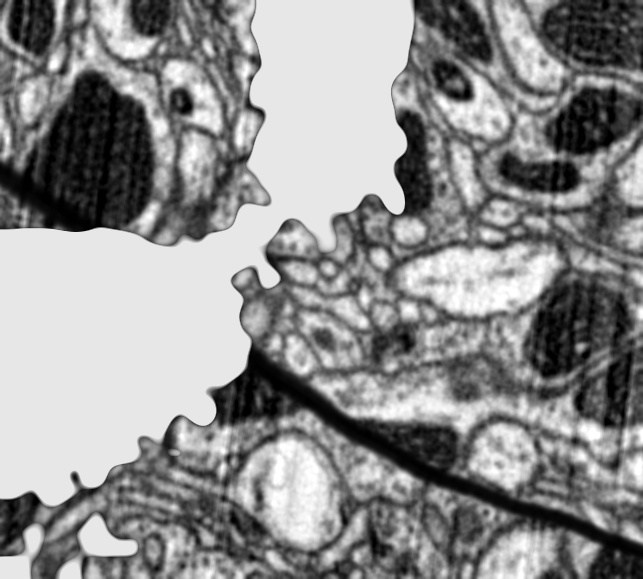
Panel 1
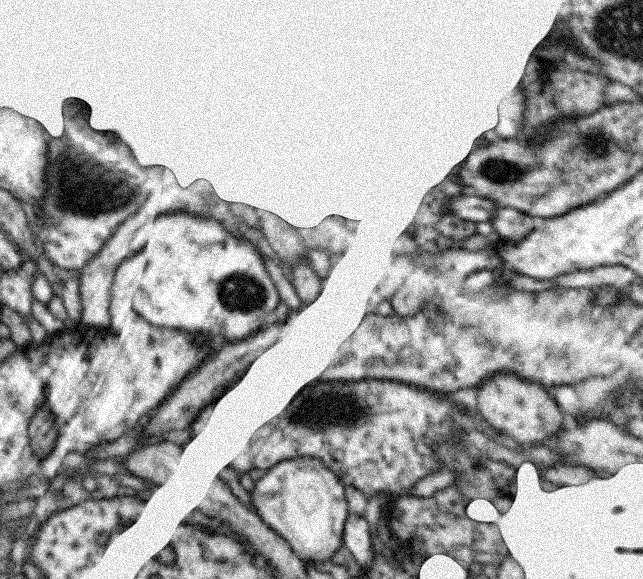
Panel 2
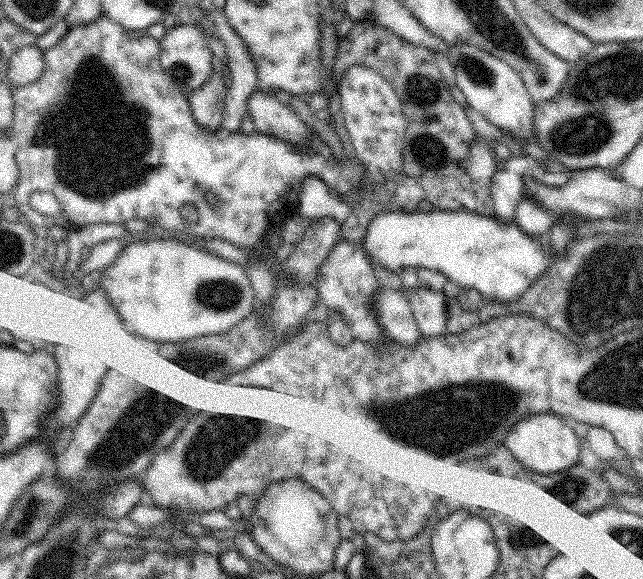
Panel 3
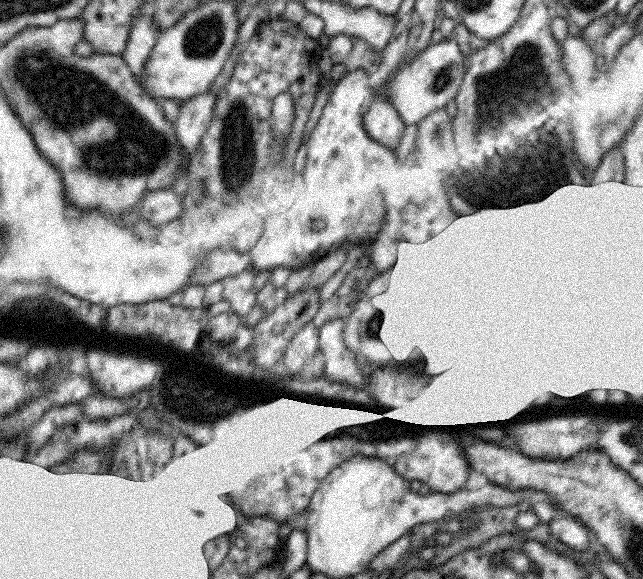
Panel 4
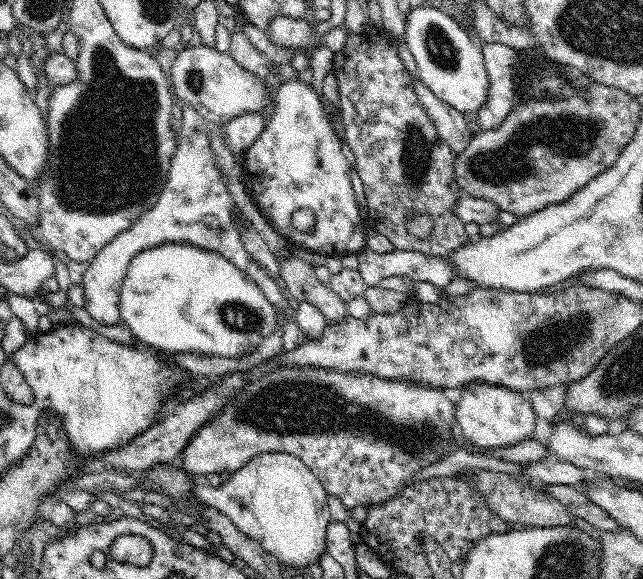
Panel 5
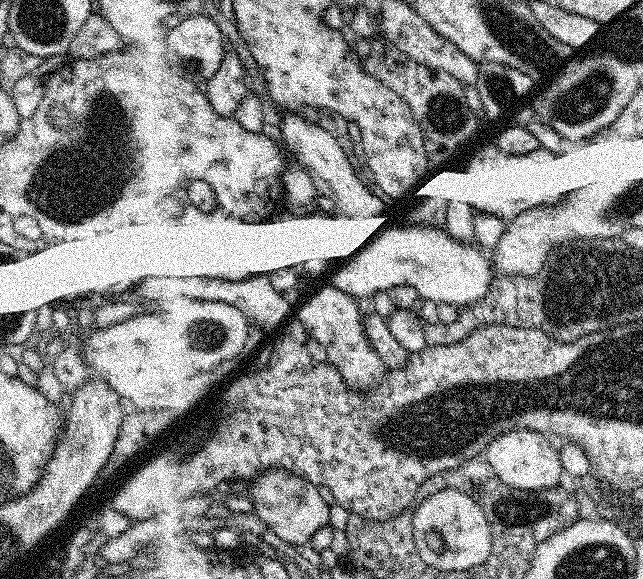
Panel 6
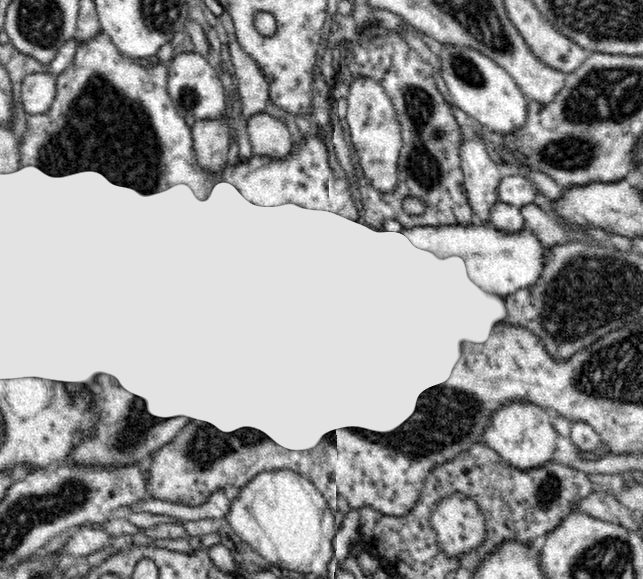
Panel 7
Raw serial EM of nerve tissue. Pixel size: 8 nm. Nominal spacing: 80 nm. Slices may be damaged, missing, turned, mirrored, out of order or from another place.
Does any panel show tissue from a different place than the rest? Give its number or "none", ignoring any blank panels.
none

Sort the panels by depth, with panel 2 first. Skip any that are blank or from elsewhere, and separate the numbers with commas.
2, 5, 4, 1, 7, 3, 6

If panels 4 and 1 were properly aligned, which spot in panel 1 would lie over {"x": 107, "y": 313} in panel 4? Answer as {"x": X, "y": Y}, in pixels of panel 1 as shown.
{"x": 508, "y": 319}

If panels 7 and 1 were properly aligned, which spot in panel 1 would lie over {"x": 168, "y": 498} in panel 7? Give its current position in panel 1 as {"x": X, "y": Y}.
{"x": 177, "y": 470}

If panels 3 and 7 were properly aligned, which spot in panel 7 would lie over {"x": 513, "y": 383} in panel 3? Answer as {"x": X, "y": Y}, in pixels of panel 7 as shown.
{"x": 495, "y": 382}

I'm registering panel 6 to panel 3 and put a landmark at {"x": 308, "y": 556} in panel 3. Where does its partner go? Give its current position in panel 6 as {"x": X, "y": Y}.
{"x": 293, "y": 532}

